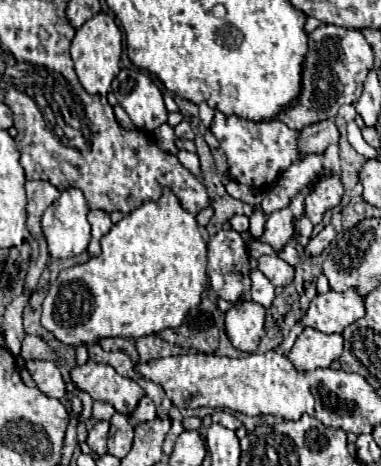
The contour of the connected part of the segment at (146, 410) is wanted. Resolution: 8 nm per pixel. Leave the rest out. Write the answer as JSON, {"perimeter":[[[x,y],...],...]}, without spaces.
{"perimeter":[[[142,396],[142,400],[138,402],[136,410],[130,414],[130,418],[134,422],[146,422],[146,420],[154,420],[156,418],[156,408],[152,404],[152,400],[148,396]]]}

